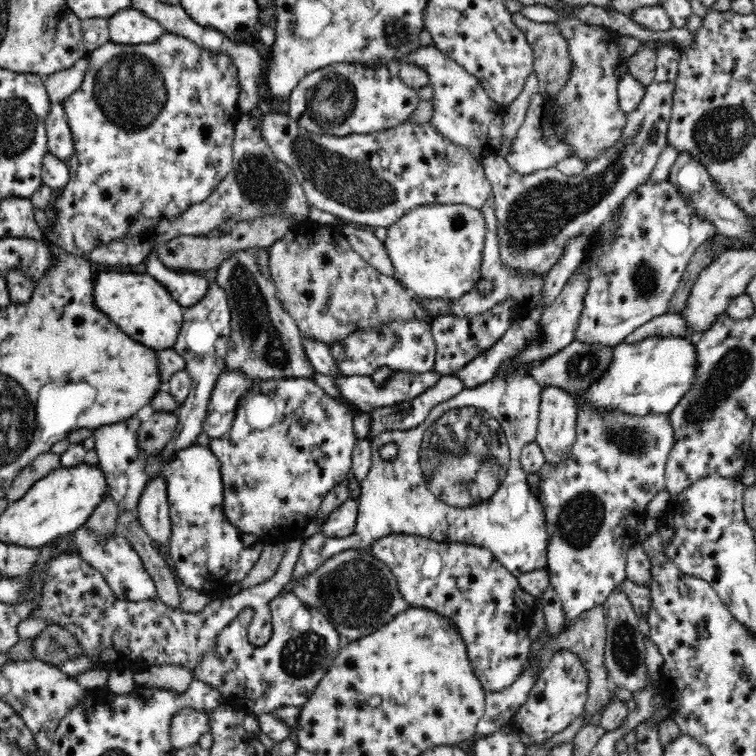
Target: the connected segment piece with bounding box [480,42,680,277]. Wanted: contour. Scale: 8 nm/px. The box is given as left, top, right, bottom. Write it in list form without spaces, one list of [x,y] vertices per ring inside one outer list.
[[[676,43],[661,44],[657,47],[657,64],[655,78],[646,85],[644,98],[640,100],[638,108],[627,115],[626,126],[622,131],[619,142],[606,150],[602,158],[586,164],[584,172],[578,176],[564,176],[556,167],[537,170],[532,174],[520,176],[516,174],[505,161],[504,157],[488,155],[480,158],[484,176],[491,188],[495,219],[497,220],[497,251],[500,265],[506,270],[516,270],[522,277],[547,277],[559,264],[568,242],[578,236],[588,240],[596,234],[602,222],[606,221],[610,213],[628,196],[638,185],[644,184],[652,167],[664,147],[667,146],[667,126],[671,117],[675,78],[678,73],[680,47]]]

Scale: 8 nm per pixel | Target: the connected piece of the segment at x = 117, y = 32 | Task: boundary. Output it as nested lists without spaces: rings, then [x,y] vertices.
[[[134,7],[116,12],[108,19],[108,26],[109,41],[125,46],[154,44],[166,33],[159,22]]]

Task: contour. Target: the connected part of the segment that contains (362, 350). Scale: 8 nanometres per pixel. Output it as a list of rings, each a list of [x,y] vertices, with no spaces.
[[[416,317],[392,319],[387,323],[380,323],[378,328],[366,328],[366,330],[358,328],[350,332],[350,336],[342,340],[334,340],[327,346],[331,350],[337,372],[343,377],[370,376],[382,366],[388,366],[388,370],[391,370],[392,373],[424,374],[433,370],[436,349],[430,320]]]

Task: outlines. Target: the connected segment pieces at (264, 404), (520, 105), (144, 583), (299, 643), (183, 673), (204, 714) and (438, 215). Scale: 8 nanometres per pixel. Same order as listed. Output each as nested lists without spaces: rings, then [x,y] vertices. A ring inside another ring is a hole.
[[[295,378],[295,379],[278,379],[259,381],[254,389],[250,391],[239,405],[236,417],[231,424],[230,430],[220,438],[209,440],[209,449],[216,455],[219,460],[220,470],[222,473],[222,485],[224,485],[224,515],[242,531],[260,535],[267,542],[278,542],[282,545],[288,545],[290,541],[296,541],[297,537],[304,538],[304,528],[308,528],[308,523],[313,520],[315,512],[320,508],[321,502],[334,490],[334,486],[342,486],[346,484],[348,498],[357,500],[360,496],[361,482],[356,479],[352,471],[352,452],[354,446],[358,442],[356,431],[354,431],[354,418],[359,411],[351,410],[349,404],[341,402],[333,398],[332,395],[326,393],[320,385],[316,384],[313,378]],[[247,476],[250,485],[242,483],[242,478]]]
[[[533,72],[528,76],[526,86],[524,86],[524,90],[521,92],[520,96],[518,96],[512,104],[509,104],[509,108],[502,119],[501,146],[503,146],[503,148],[508,148],[516,138],[518,129],[521,127],[524,120],[529,96],[539,90],[537,86],[537,78]]]
[[[85,524],[74,533],[76,552],[80,552],[88,564],[101,572],[118,600],[136,603],[159,598],[153,578],[144,566],[140,554],[134,549],[128,538],[114,535],[108,536],[108,538],[99,538],[95,534],[89,534]]]
[[[290,589],[270,600],[270,610],[272,635],[266,644],[255,646],[250,643],[248,627],[254,610],[252,607],[246,607],[218,634],[216,652],[208,654],[202,662],[202,666],[196,670],[198,680],[202,680],[218,690],[229,706],[233,708],[244,706],[247,713],[256,715],[269,713],[278,707],[301,707],[308,700],[310,693],[313,688],[316,688],[324,673],[332,666],[332,661],[338,656],[344,642],[332,624],[316,608],[300,600]]]
[[[176,666],[147,667],[134,671],[133,678],[139,687],[168,691],[174,697],[184,696],[193,681],[186,668],[176,668]]]
[[[190,706],[172,713],[169,720],[169,742],[174,751],[186,750],[199,745],[204,734],[212,728],[211,715],[207,711]]]
[[[423,204],[412,209],[408,214],[405,214],[402,218],[396,220],[392,226],[389,226],[387,228],[387,238],[383,243],[388,251],[388,255],[390,255],[390,259],[392,259],[397,276],[409,291],[413,291],[417,296],[422,298],[442,298],[443,300],[454,301],[462,298],[466,292],[471,293],[471,291],[476,288],[476,285],[481,278],[480,268],[482,266],[485,236],[488,232],[487,228],[488,225],[486,220],[482,218],[481,211],[470,208],[465,204]]]

